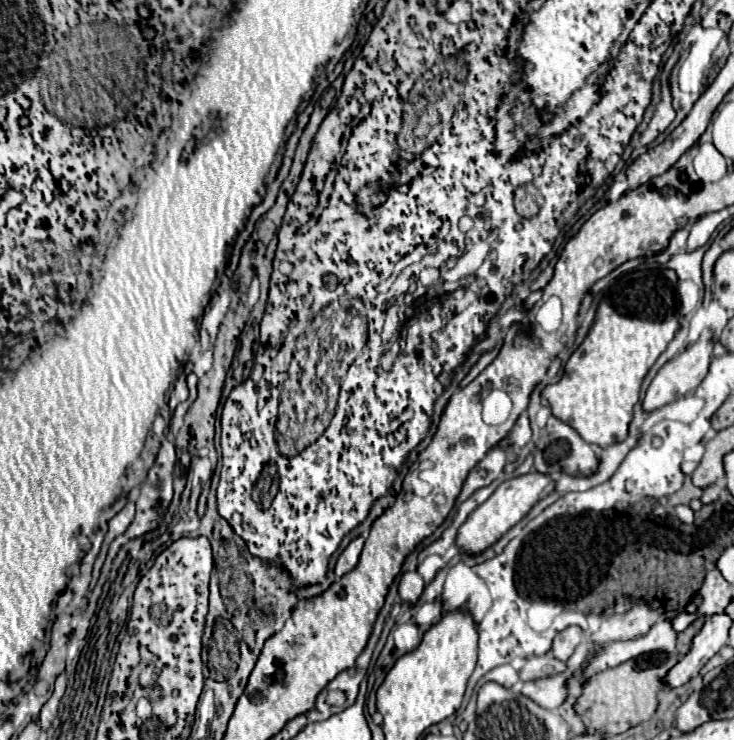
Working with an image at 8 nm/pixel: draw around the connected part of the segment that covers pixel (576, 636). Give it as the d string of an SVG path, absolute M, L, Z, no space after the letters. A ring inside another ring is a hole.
M569 626L555 636L553 646L551 646L551 654L565 662L565 660L571 658L571 654L575 652L579 642L581 642L581 628L579 626Z

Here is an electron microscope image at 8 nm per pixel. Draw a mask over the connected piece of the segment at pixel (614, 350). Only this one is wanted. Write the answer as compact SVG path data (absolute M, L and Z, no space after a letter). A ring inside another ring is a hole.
M645 268L623 274L601 298L595 320L581 342L581 346L569 356L563 376L543 388L541 398L547 402L551 414L561 422L569 424L579 432L579 436L599 448L621 442L627 436L631 422L631 410L639 400L639 388L647 370L655 364L659 354L673 340L679 330L679 296L677 296L677 274L669 268Z

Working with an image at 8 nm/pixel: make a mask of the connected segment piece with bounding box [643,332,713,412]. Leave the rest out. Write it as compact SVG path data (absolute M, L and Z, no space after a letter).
M703 332L701 338L699 338L695 344L687 346L685 350L681 350L675 358L671 358L671 360L657 372L657 376L655 376L653 382L649 384L647 394L645 394L645 400L643 400L643 410L645 410L645 412L655 412L655 410L659 410L659 408L671 404L673 400L685 396L687 390L695 390L695 388L701 384L701 380L707 376L709 364L711 364L711 342L713 342L711 338L713 338L711 332Z

